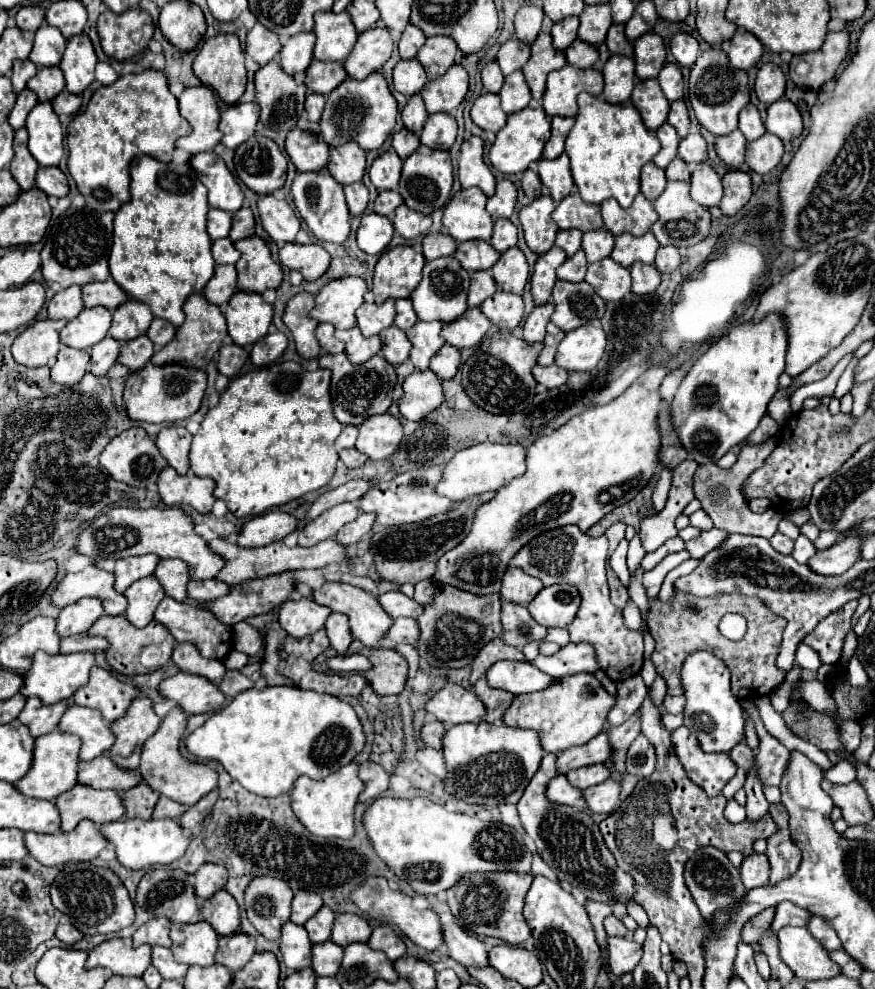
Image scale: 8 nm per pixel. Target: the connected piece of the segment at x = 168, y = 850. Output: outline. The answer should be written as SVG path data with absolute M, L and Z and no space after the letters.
M121 819L121 821L101 825L99 831L115 847L117 861L131 871L151 869L155 865L167 865L167 863L183 857L187 845L189 845L189 837L183 835L183 829L175 819L147 819L147 821Z

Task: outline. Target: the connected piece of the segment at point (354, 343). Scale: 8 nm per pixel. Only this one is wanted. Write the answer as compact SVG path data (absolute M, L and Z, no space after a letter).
M353 327L347 331L335 331L335 337L347 345L345 353L347 353L349 361L357 363L357 365L381 351L381 339L379 337L369 337L369 339L363 337L359 327Z

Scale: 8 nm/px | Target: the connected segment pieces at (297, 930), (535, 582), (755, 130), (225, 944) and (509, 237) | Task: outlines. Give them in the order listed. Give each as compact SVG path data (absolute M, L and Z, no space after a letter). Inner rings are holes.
M287 921L281 929L281 953L283 963L293 969L305 969L311 965L311 941L305 927Z
M509 567L505 577L503 577L503 587L501 587L501 597L511 601L511 603L519 603L519 605L527 605L531 603L531 599L543 589L543 583L531 575L527 575L525 571L519 571L515 567Z
M753 103L745 105L743 111L739 113L739 129L743 131L747 141L755 141L765 133L765 125L763 125L763 121L759 117L759 111Z
M235 933L227 937L219 937L219 951L215 955L217 963L229 967L231 971L239 971L247 965L247 961L255 955L255 939L245 933Z
M497 219L489 243L499 251L507 251L517 245L517 227L509 219Z

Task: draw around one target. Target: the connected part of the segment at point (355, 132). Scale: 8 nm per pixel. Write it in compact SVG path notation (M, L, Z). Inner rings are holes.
M371 73L363 81L345 79L337 89L327 95L327 105L321 125L321 137L331 145L339 147L347 141L357 141L365 151L379 149L383 141L389 137L397 121L397 101L391 95L387 81L381 73Z

